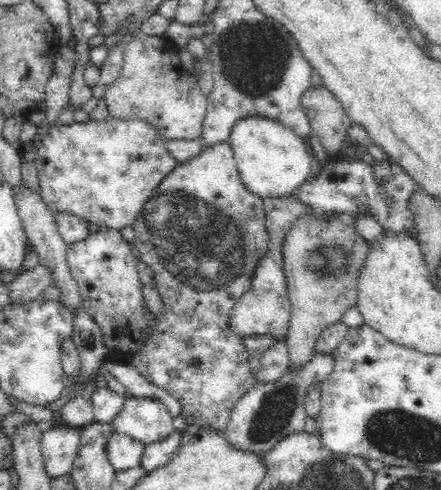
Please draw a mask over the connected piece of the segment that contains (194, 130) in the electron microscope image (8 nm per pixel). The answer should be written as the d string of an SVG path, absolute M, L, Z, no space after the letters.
M163 36L132 37L123 51L120 77L106 85L105 92L108 116L121 120L138 118L150 124L163 138L200 139L208 108L207 97L199 89L195 75L183 67L179 47Z

